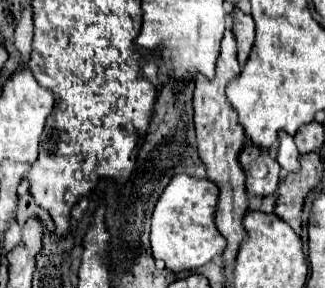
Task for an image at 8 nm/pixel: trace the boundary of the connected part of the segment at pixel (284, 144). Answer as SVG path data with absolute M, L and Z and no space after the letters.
M279 133L277 161L279 161L279 165L281 165L287 173L299 173L299 151L297 151L291 135Z

